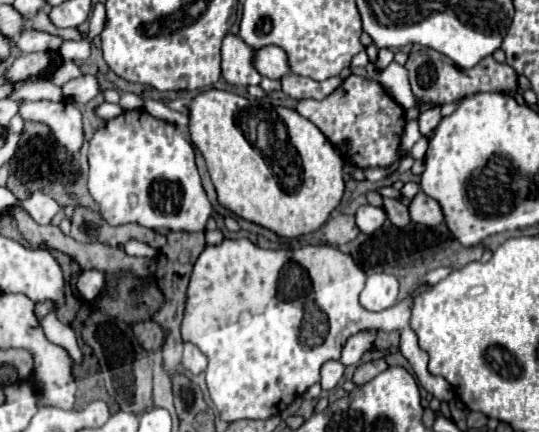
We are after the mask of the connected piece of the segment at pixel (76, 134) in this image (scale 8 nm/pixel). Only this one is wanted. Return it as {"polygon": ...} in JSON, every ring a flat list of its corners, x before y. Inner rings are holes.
{"polygon":[[48,100,24,102,20,106,20,116,26,122,32,120,32,122,46,124,68,160,84,144,84,130,82,130,80,110,68,100,60,100,60,102,48,102]]}

